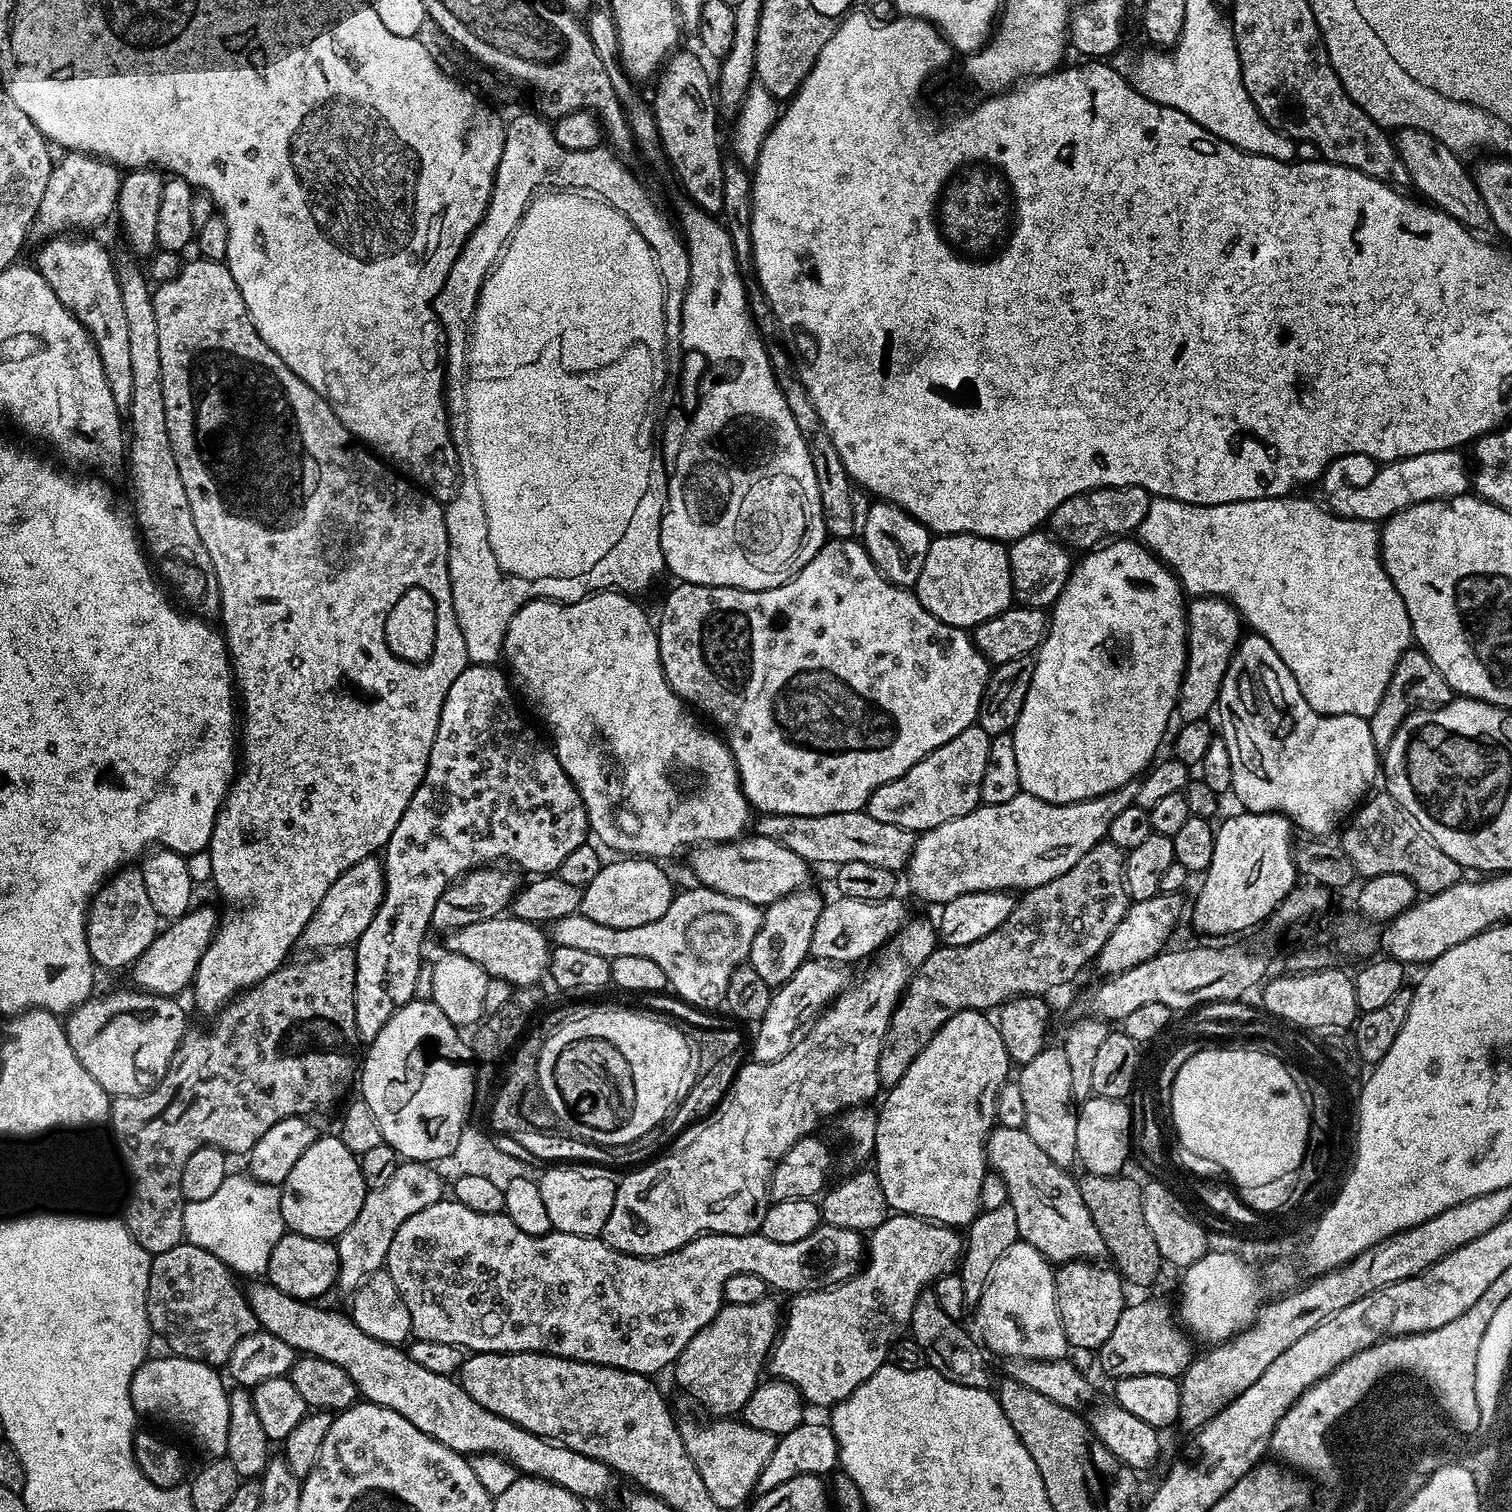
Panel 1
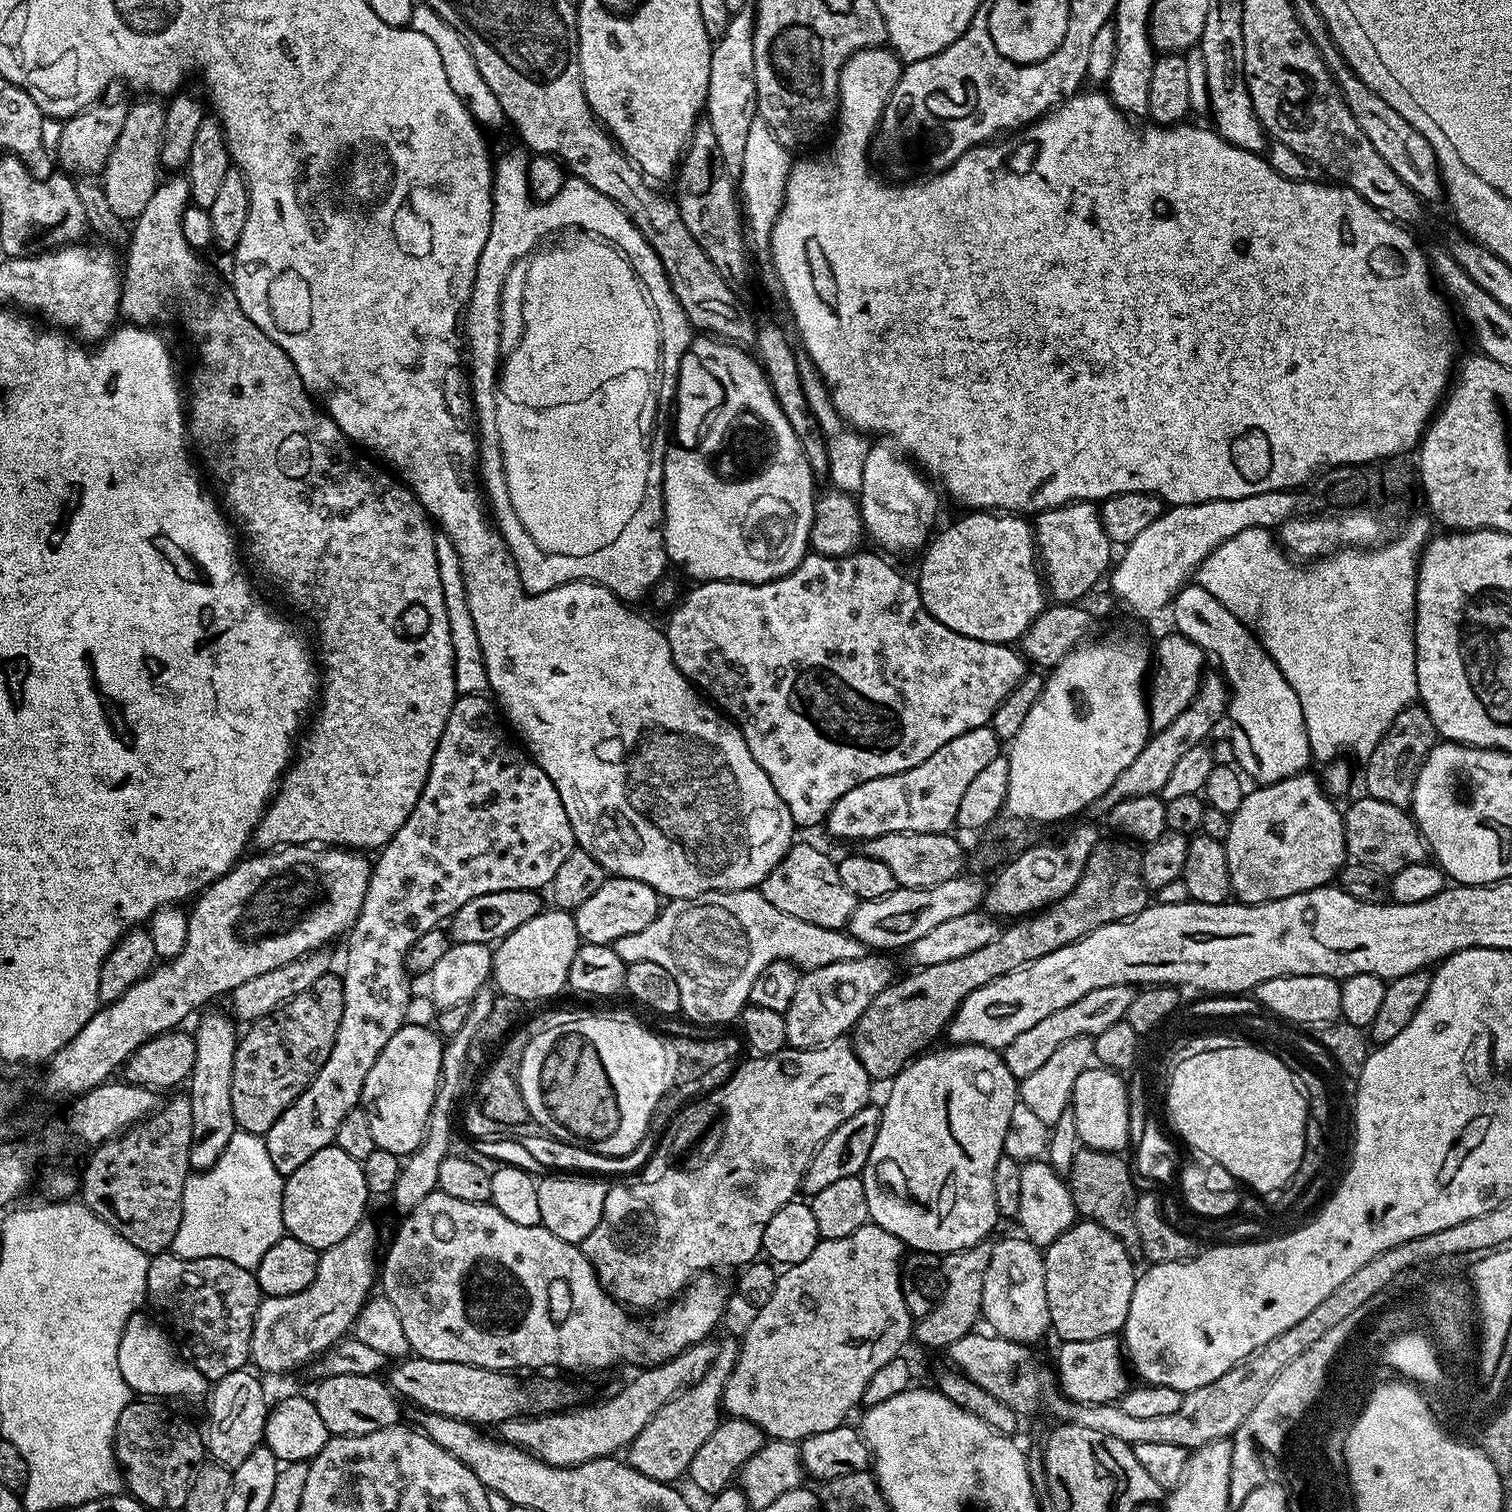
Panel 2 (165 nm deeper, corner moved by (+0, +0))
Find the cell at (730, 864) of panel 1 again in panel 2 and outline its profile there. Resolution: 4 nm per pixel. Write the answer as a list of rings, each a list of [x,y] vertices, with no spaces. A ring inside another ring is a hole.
[[[793,843],[792,849],[766,874],[758,891],[774,906],[774,910],[782,910],[782,914],[790,914],[790,918],[802,918],[802,922],[810,922],[823,928],[843,929],[847,925],[852,912],[856,909],[857,899],[846,886],[842,886],[842,878],[838,878],[837,861],[831,860],[820,848],[812,844]]]

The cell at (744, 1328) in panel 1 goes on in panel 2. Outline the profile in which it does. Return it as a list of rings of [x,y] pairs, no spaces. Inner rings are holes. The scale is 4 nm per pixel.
[[[735,1339],[722,1343],[716,1349],[716,1357],[706,1370],[706,1374],[696,1384],[677,1394],[666,1406],[646,1422],[646,1426],[637,1434],[626,1449],[626,1461],[630,1467],[640,1471],[648,1478],[671,1485],[679,1476],[687,1473],[694,1454],[706,1443],[706,1438],[714,1434],[714,1430],[722,1419],[724,1403],[724,1387],[734,1370],[738,1344]]]

